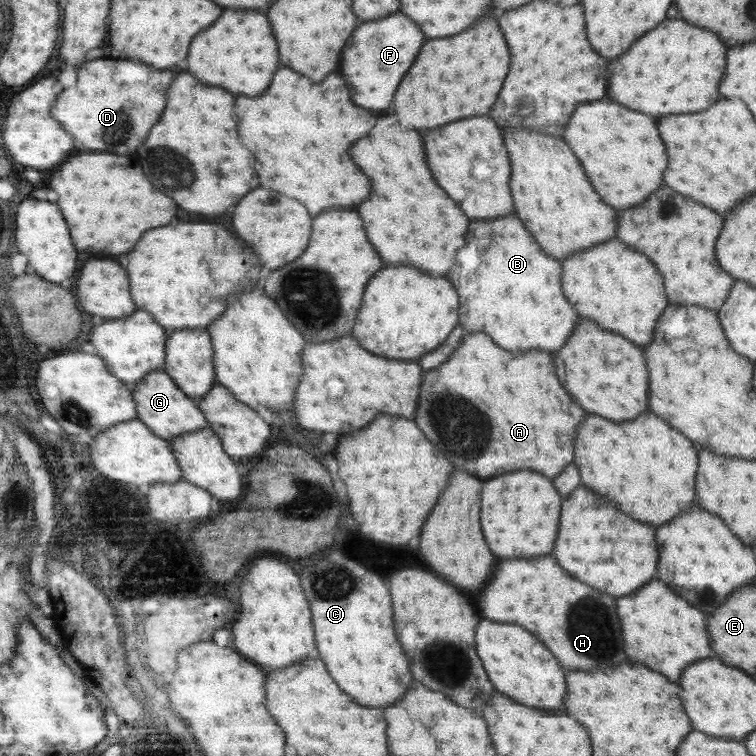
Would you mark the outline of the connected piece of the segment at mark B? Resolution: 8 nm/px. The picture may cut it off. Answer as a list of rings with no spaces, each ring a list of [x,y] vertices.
[[[514,214],[494,220],[476,220],[472,236],[476,236],[476,242],[466,242],[466,248],[458,252],[456,266],[448,272],[448,280],[454,280],[454,288],[462,292],[460,325],[463,330],[468,333],[485,332],[496,344],[512,352],[530,349],[556,352],[580,322],[580,314],[560,286],[561,262],[542,252],[544,249]]]

